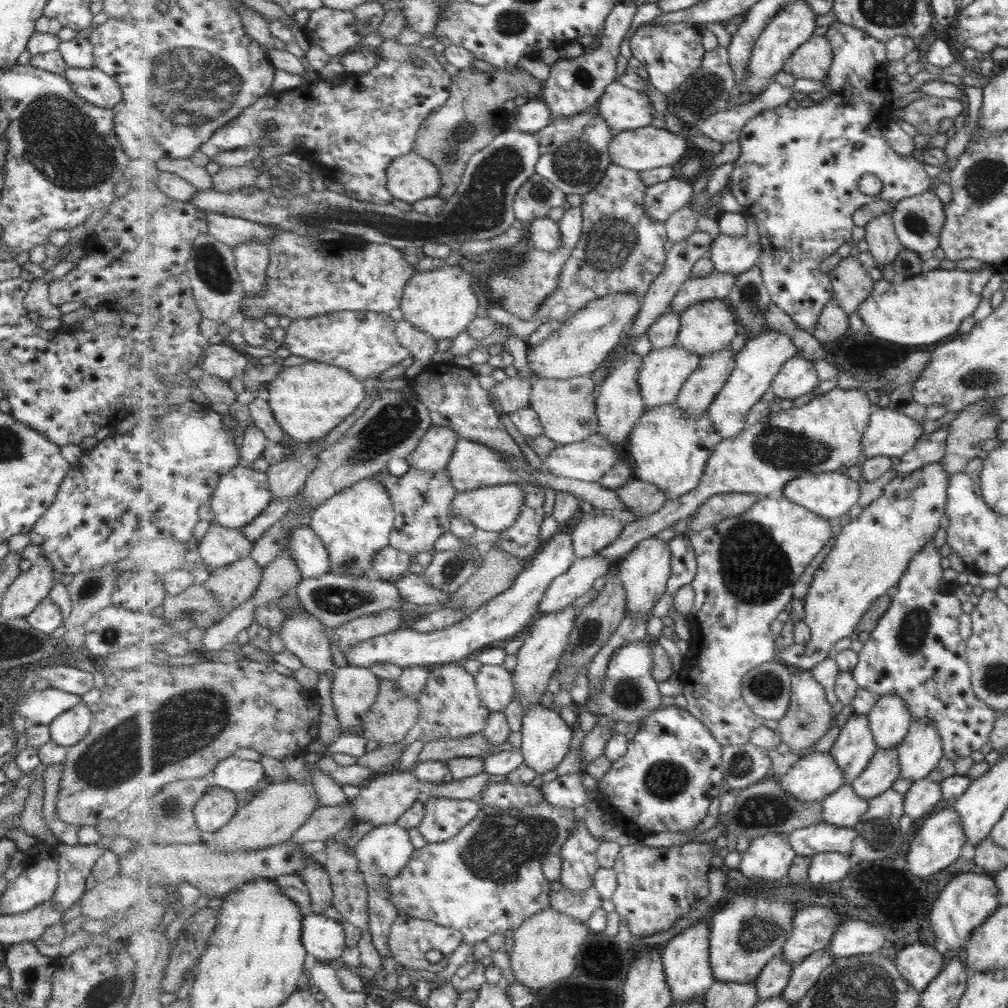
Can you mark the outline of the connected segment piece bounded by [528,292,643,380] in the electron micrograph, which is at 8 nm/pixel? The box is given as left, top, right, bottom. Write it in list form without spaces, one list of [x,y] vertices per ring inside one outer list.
[[[616,292],[591,301],[543,342],[530,348],[528,364],[531,371],[540,378],[562,380],[594,374],[621,344],[625,334],[631,331],[642,306],[643,298],[634,292]]]

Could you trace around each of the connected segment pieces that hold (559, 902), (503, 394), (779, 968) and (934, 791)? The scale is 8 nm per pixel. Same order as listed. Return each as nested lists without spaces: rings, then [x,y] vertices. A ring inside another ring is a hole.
[[[594,887],[587,894],[563,888],[561,891],[551,892],[550,904],[559,912],[567,913],[579,922],[587,924],[596,909],[602,906],[603,899]]]
[[[520,377],[509,378],[505,382],[498,382],[491,393],[501,412],[510,416],[513,412],[530,407],[533,385],[534,382]]]
[[[781,955],[772,959],[754,983],[760,998],[768,999],[783,995],[783,991],[790,983],[792,969],[793,967],[789,966],[787,962],[783,962]]]
[[[931,777],[928,780],[915,781],[906,794],[905,815],[911,820],[926,817],[933,809],[933,804],[939,802],[941,798],[939,783],[931,781]]]

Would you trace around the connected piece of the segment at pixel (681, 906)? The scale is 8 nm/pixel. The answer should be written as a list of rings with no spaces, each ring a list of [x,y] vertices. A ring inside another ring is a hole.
[[[635,843],[622,848],[614,870],[618,888],[613,895],[616,912],[634,936],[645,937],[671,930],[693,904],[711,896],[711,868],[719,865],[715,848],[707,844],[684,843],[670,848],[651,848]]]

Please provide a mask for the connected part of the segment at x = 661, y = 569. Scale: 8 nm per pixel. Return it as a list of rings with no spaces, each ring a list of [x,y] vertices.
[[[659,537],[642,540],[634,550],[616,565],[618,577],[623,581],[628,600],[626,616],[645,616],[649,620],[653,606],[665,594],[672,573],[672,552],[668,542]]]

